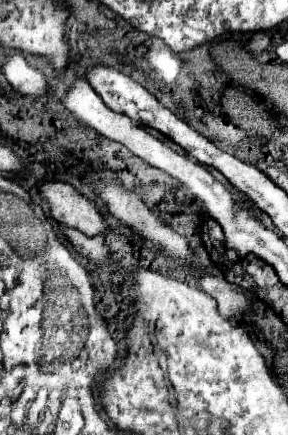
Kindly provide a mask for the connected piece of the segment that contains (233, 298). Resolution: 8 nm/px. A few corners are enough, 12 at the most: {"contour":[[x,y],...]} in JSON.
{"contour":[[200,276],[224,318],[248,310],[246,296],[224,278]]}

